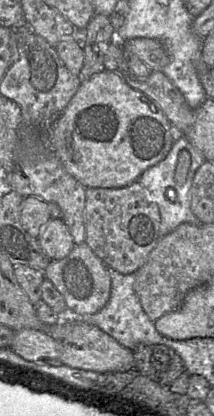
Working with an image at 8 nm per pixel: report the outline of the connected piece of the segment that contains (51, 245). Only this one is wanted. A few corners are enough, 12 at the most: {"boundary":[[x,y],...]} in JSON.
{"boundary":[[51,218],[37,240],[51,260],[75,246],[61,218]]}

